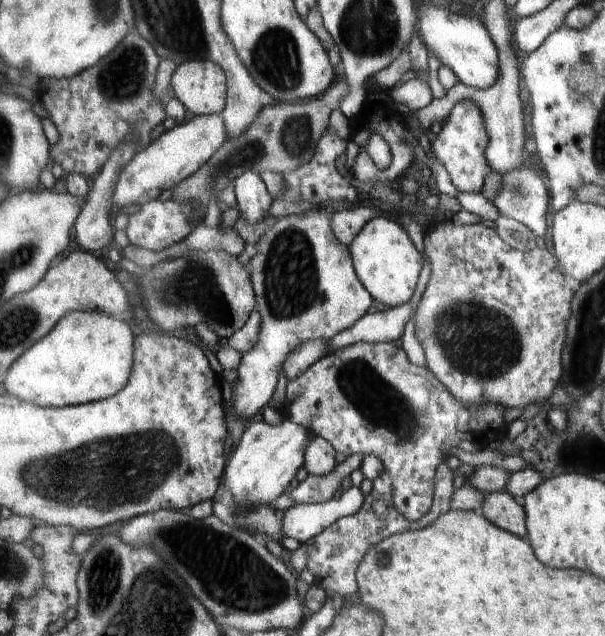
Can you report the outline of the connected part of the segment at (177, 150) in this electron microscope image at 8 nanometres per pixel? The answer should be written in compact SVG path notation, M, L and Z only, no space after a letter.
M222 114L194 116L188 122L177 124L154 140L146 150L138 151L136 156L120 170L116 182L113 204L121 210L124 206L136 204L140 206L148 200L158 199L161 192L173 191L178 184L191 178L200 167L207 164L216 151L231 138L227 121Z

